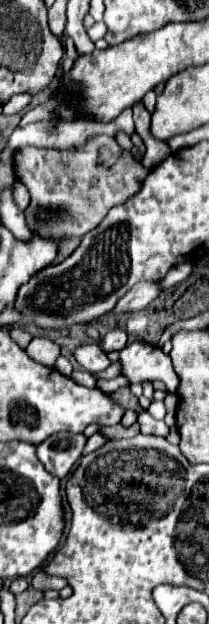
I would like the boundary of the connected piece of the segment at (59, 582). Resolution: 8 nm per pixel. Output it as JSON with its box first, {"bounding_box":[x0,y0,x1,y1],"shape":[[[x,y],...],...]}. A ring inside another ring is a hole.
{"bounding_box":[31,570,67,590],"shape":[[[37,570],[35,576],[33,576],[33,580],[31,580],[31,586],[33,586],[35,590],[49,590],[49,588],[61,590],[61,588],[65,588],[67,584],[63,582],[63,578],[57,578],[57,576],[45,576],[41,570]]]}

